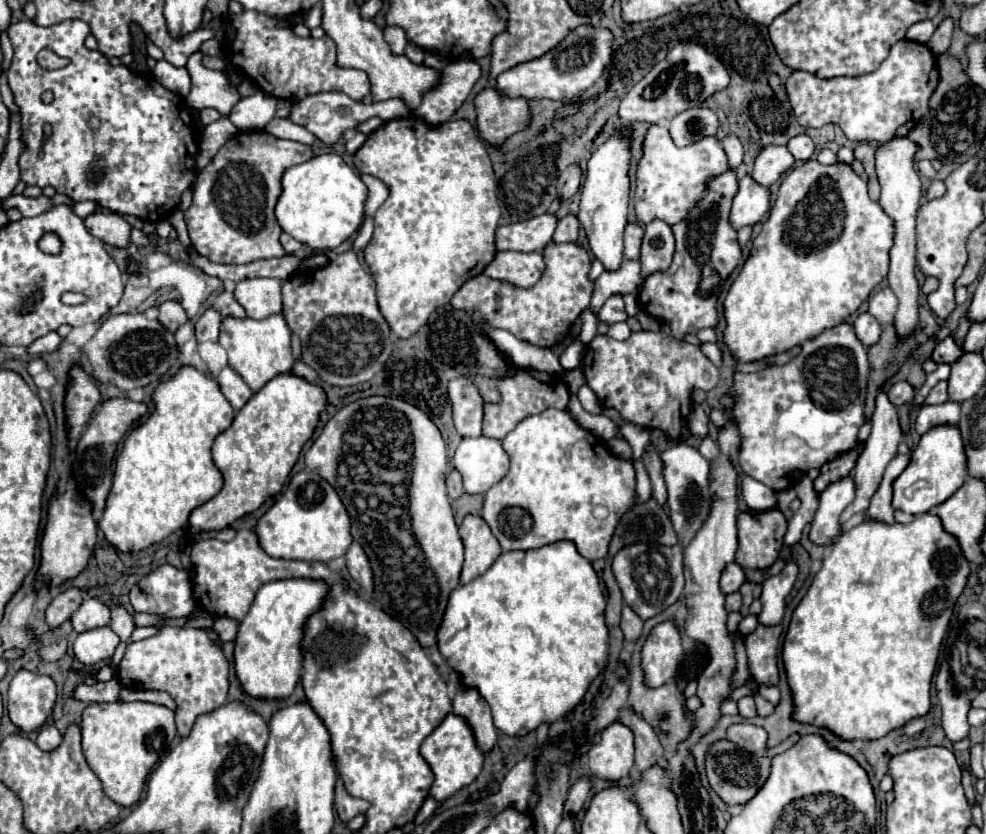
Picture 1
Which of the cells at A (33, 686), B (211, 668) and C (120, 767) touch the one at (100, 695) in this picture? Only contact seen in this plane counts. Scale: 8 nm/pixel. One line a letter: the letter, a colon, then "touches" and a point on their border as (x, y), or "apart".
A: apart
B: touches (118, 681)
C: touches (103, 702)

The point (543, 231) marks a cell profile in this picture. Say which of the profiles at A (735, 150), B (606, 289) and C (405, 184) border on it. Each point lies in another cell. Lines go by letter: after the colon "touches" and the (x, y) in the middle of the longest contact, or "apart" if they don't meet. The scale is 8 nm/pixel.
A: apart
B: apart
C: touches (495, 236)

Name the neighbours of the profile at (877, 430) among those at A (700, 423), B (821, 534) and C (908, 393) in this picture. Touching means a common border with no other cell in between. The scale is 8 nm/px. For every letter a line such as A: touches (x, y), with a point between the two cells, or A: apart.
A: apart
B: touches (850, 503)
C: touches (888, 399)

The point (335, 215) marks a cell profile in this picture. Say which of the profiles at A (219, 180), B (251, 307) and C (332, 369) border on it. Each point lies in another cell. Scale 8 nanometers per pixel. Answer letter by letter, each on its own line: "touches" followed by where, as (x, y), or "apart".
A: touches (281, 191)
B: apart
C: touches (364, 205)

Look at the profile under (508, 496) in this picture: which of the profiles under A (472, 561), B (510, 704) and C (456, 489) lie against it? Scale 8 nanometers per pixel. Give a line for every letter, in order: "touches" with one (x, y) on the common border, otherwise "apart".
A: touches (491, 531)
B: touches (549, 544)
C: apart

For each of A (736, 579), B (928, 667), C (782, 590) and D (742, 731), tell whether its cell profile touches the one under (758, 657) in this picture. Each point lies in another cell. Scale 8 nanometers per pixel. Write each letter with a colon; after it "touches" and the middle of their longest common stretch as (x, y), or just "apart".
A: apart
B: touches (780, 641)
C: touches (770, 624)
D: apart

